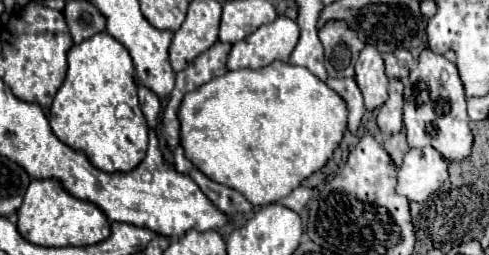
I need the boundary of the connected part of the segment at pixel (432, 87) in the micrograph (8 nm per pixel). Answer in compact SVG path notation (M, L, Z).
M431 49L421 51L419 63L411 69L409 83L405 85L403 123L411 147L431 145L447 161L461 161L469 157L473 135L469 129L469 117L465 107L465 89L455 63L447 61L443 55L433 53Z

